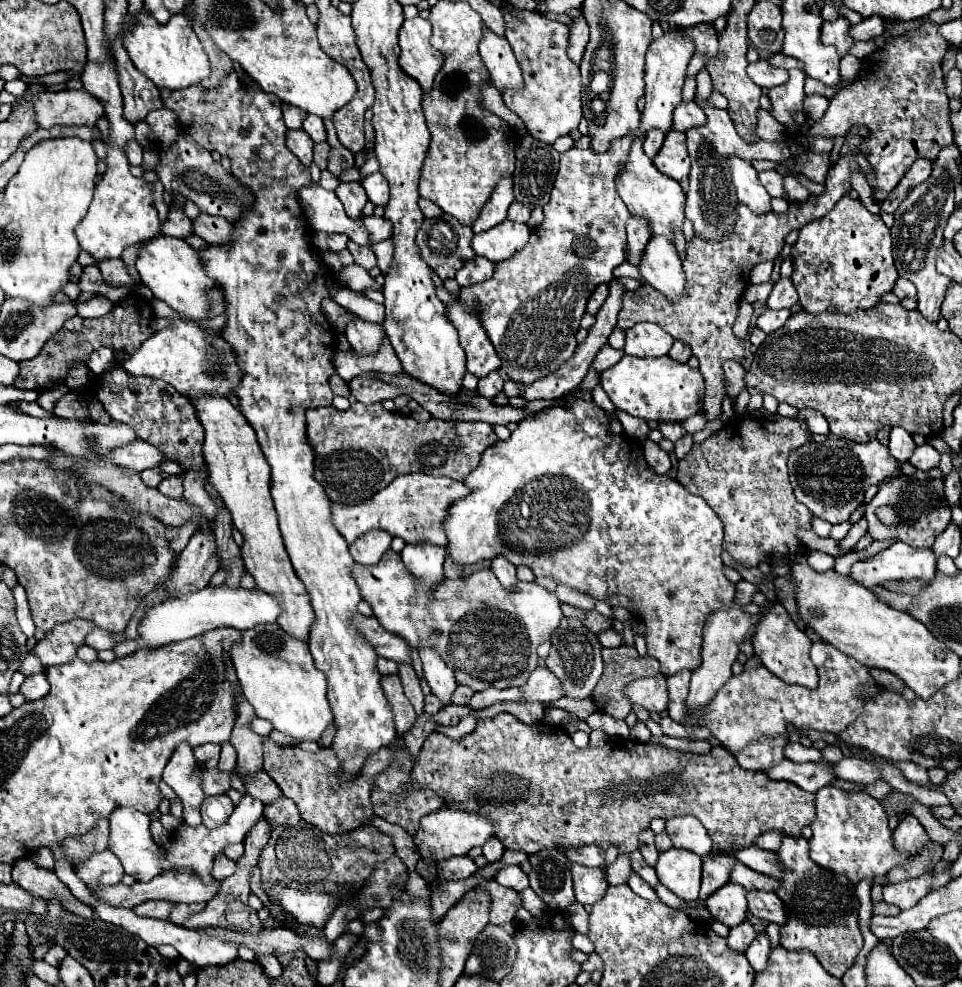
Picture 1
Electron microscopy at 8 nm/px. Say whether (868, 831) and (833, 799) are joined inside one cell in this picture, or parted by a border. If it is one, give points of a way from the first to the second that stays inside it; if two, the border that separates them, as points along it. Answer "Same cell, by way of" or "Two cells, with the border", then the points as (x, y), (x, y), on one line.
Same cell, by way of (852, 809)

